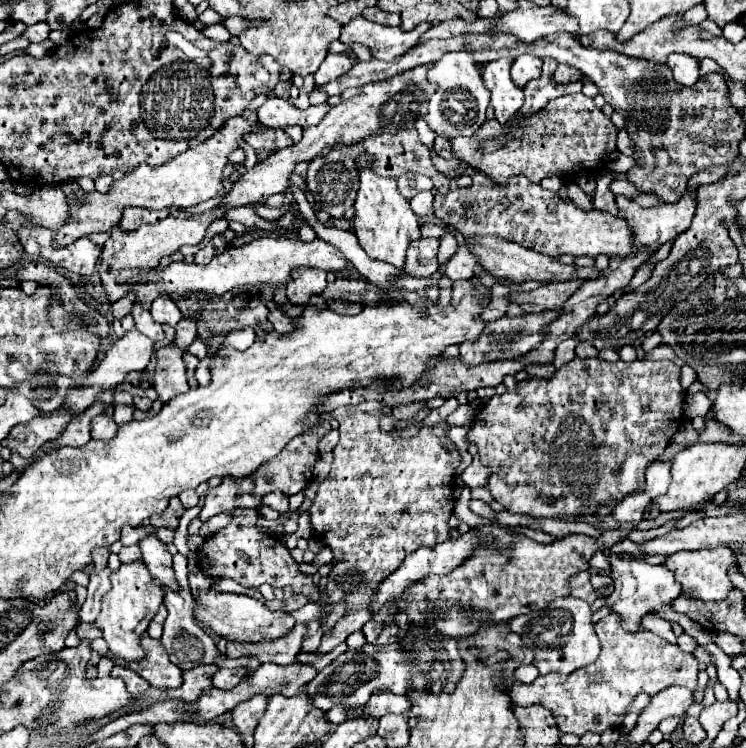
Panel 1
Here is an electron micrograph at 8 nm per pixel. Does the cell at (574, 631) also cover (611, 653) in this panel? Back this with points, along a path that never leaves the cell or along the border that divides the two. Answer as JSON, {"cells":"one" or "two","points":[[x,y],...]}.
{"cells":"two","points":[[539,675],[557,672],[561,676],[561,681],[564,681],[574,670],[593,664],[601,652],[601,642],[599,642],[594,630],[595,625]]}

